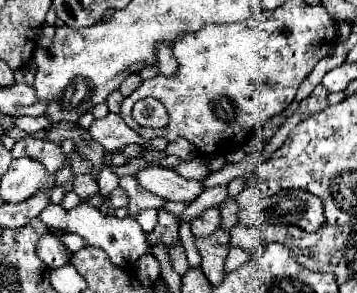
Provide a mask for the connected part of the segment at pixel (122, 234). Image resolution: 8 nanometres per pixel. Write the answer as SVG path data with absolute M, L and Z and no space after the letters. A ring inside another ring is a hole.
M82 202L80 206L72 208L72 210L64 210L56 204L46 206L46 210L42 210L42 214L38 216L48 228L64 228L70 230L74 234L80 234L90 246L98 246L102 248L108 258L112 260L114 266L118 268L128 268L132 266L142 254L148 254L148 244L144 238L144 232L140 228L140 224L134 218L116 218L116 216L102 216L102 212L94 206L90 206L88 202Z

